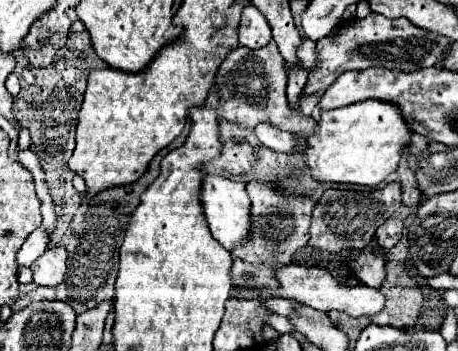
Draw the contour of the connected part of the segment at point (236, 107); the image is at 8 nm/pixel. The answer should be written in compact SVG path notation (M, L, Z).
M271 40L265 48L249 50L249 48L239 46L239 48L231 50L217 72L213 90L219 96L219 102L221 102L219 108L221 108L223 116L229 122L239 124L241 128L255 128L259 122L269 122L287 132L301 132L305 136L313 134L315 120L305 118L301 112L289 108L287 96L285 96L285 86L287 86L285 60L283 60L277 44Z

